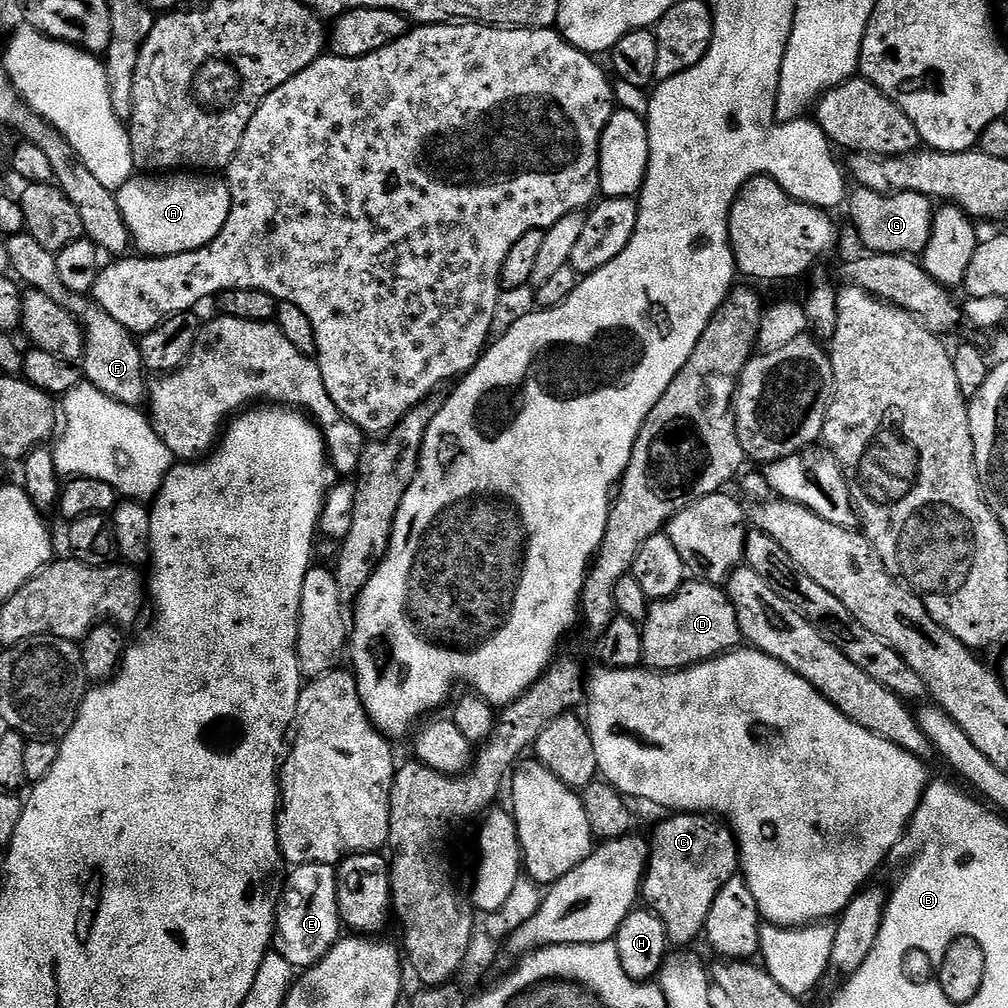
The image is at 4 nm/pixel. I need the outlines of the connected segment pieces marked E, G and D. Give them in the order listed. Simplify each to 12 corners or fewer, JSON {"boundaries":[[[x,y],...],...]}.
{"boundaries":[[[297,864],[276,909],[278,951],[313,968],[342,938],[336,868]],[[913,192],[849,193],[869,253],[918,254],[934,204]],[[689,579],[642,621],[644,664],[676,672],[742,644],[727,591]]]}

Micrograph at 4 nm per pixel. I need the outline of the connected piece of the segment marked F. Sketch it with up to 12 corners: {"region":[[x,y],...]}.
{"region":[[7,237],[15,279],[84,328],[83,379],[140,408],[150,380],[137,337],[71,292],[56,253]]}

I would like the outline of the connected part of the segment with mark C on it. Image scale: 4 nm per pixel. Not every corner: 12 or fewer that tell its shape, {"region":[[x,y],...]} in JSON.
{"region":[[711,814],[652,832],[642,896],[669,941],[704,936],[740,845]]}

